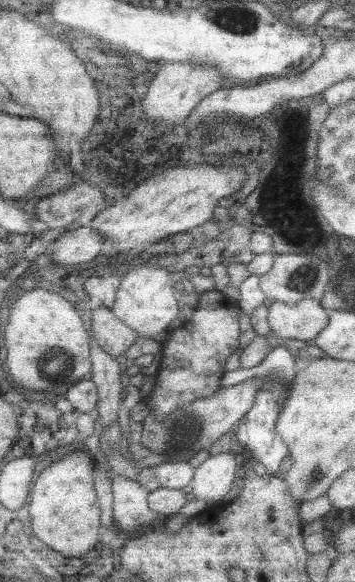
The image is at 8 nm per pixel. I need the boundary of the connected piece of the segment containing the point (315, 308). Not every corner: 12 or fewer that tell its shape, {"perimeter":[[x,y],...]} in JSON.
{"perimeter":[[314,299],[268,302],[267,324],[282,342],[314,340],[327,311]]}

